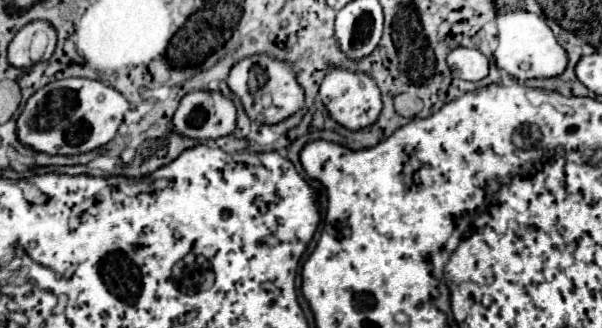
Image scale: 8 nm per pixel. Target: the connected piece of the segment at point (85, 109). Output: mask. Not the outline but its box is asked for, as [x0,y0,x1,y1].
[16,78,130,154]

